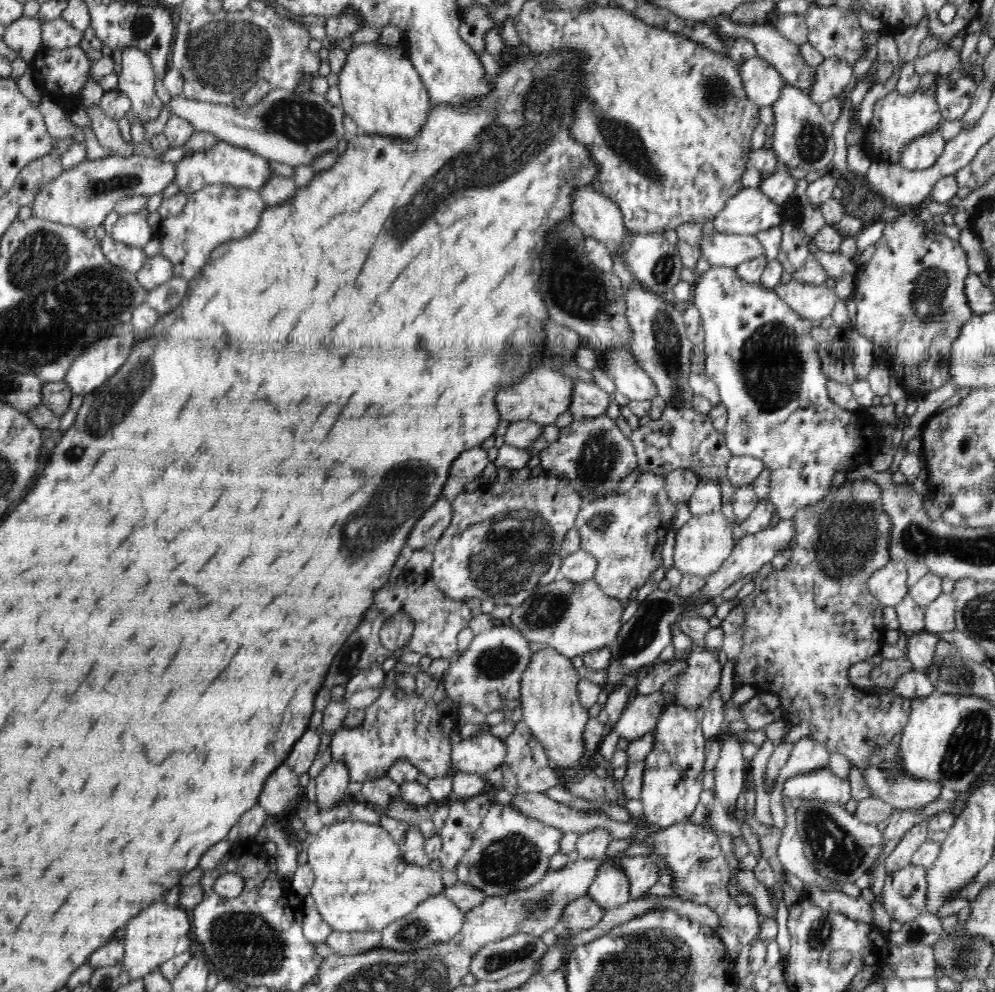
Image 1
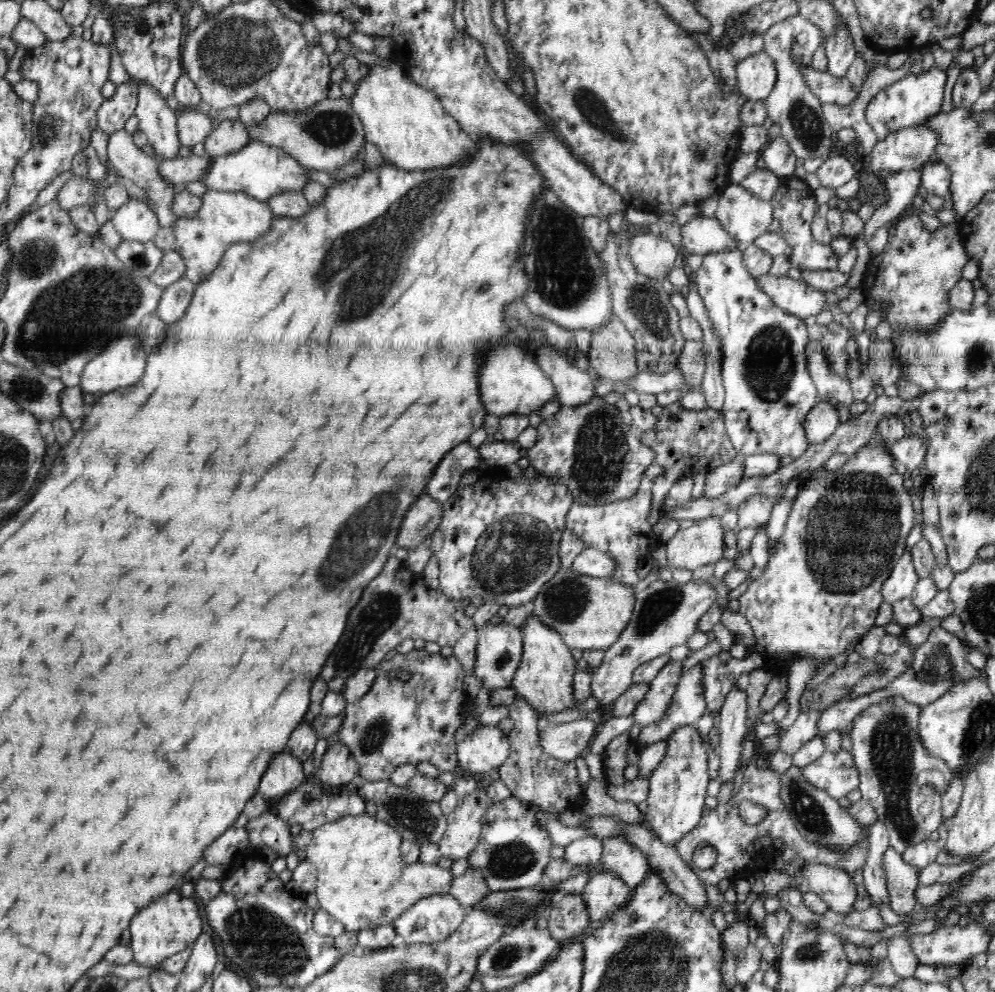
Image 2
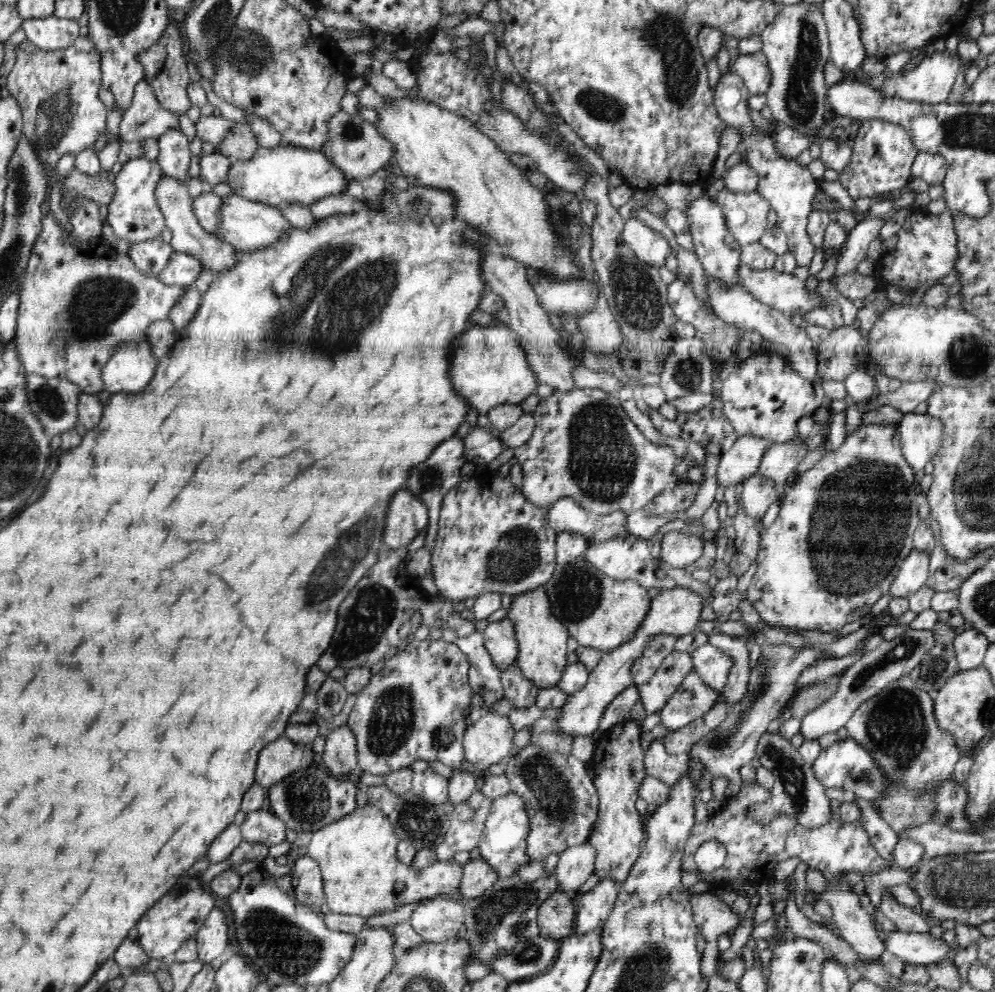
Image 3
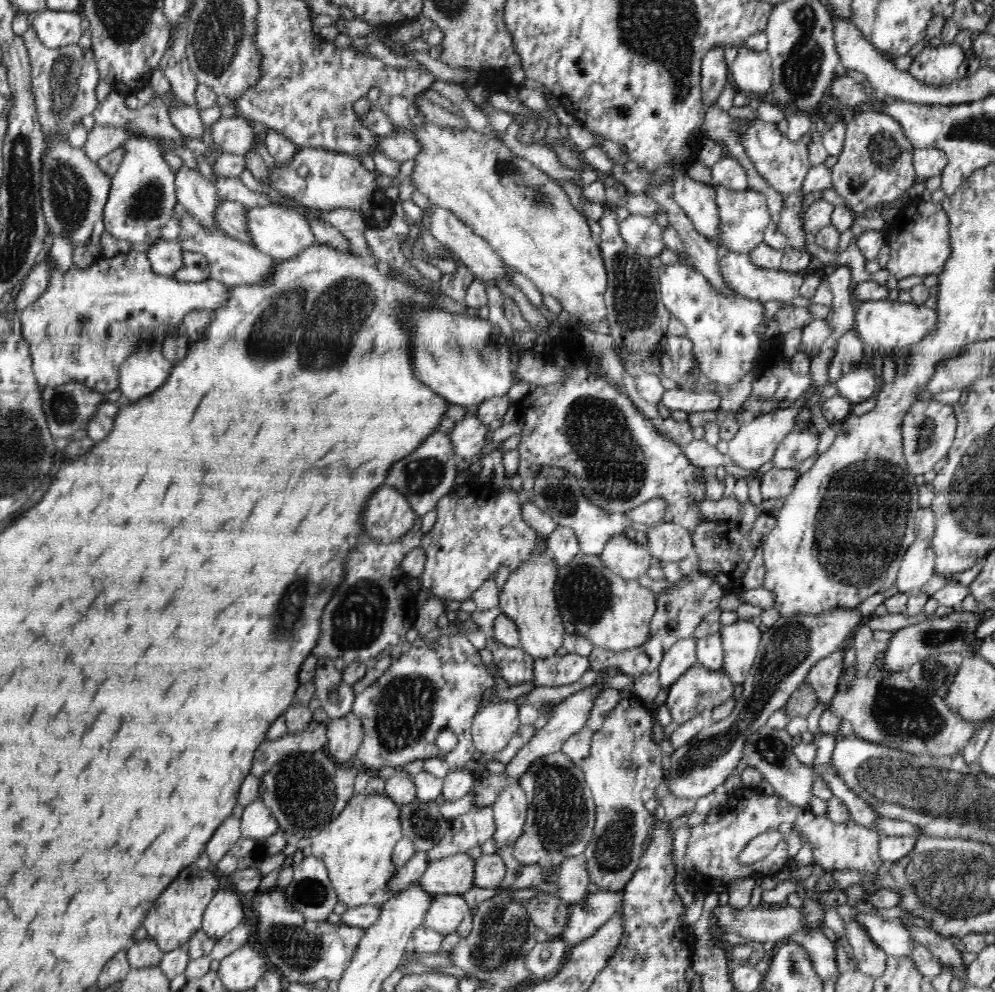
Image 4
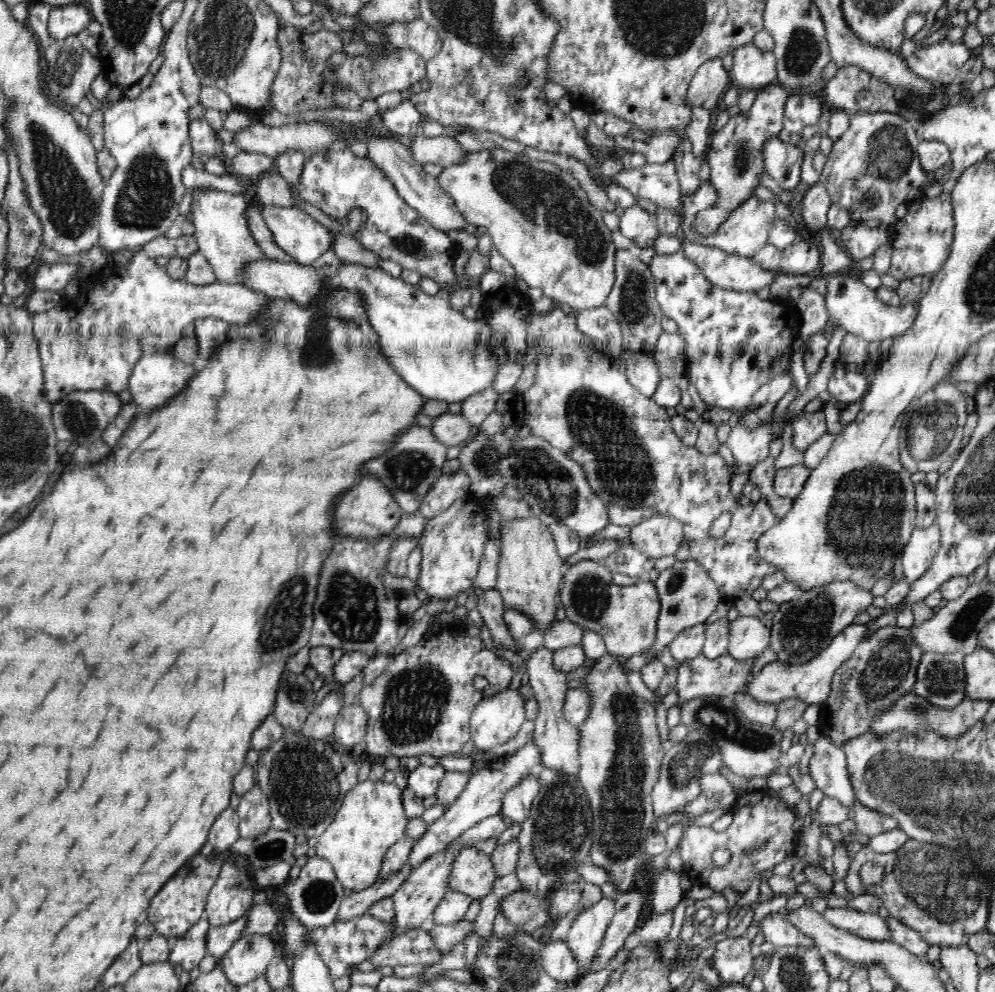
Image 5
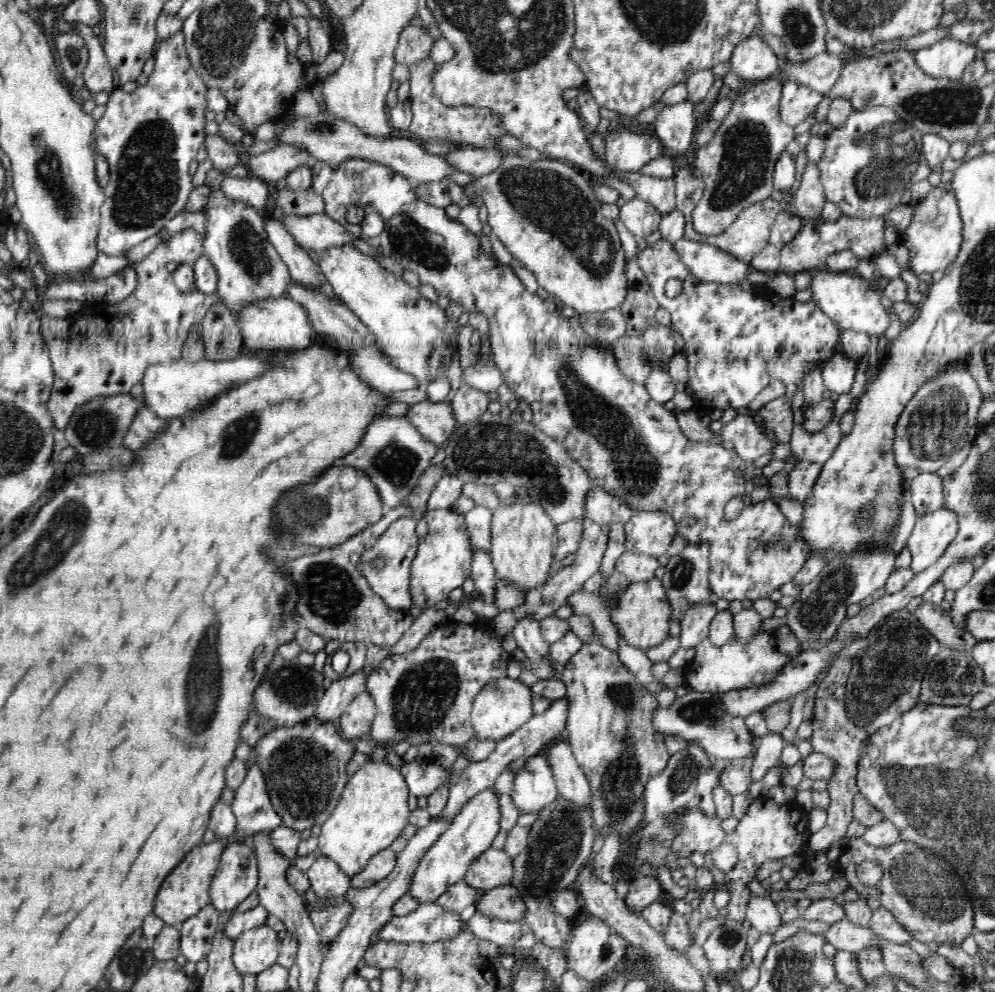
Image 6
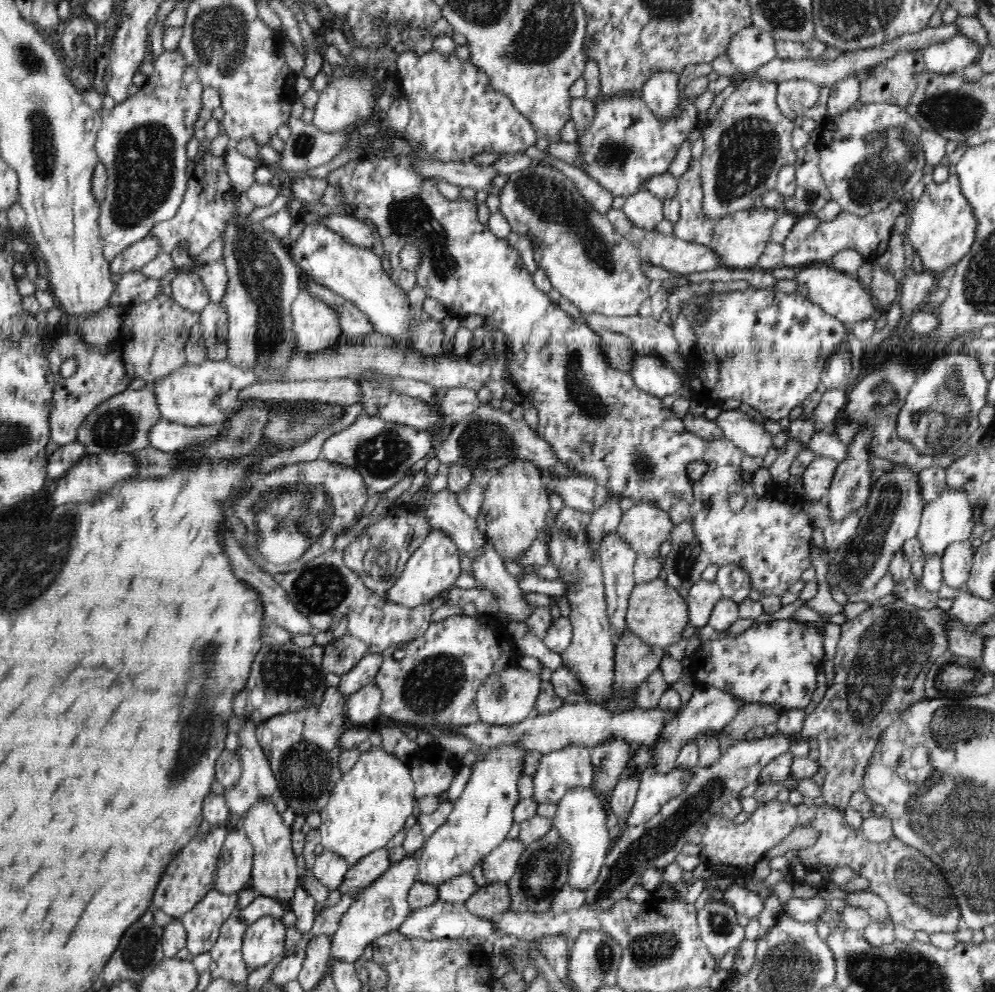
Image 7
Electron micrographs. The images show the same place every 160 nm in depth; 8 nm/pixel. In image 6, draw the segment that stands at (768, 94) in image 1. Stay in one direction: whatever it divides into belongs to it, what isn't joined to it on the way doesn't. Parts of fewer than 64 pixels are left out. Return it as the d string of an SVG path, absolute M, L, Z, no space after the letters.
M758 34L734 48L731 62L731 70L735 71L740 80L764 81L779 75L781 59Z

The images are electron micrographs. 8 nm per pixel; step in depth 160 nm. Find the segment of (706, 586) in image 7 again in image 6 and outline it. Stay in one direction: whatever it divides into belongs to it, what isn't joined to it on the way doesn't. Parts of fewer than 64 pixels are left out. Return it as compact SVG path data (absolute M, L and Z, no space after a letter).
M698 602L696 606L688 608L681 620L680 647L694 649L709 639L709 626L717 612L714 602Z

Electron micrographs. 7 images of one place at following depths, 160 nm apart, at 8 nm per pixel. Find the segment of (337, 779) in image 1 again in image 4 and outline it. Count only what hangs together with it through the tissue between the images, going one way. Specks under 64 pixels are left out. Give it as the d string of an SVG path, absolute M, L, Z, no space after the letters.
M350 711L348 714L329 719L327 725L326 753L340 765L348 765L357 753L363 739L361 720Z

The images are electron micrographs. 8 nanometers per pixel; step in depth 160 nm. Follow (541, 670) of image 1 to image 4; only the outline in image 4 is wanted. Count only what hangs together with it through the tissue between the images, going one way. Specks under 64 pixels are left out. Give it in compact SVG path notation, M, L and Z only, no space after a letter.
M539 549L530 561L510 574L499 594L498 606L501 612L511 618L518 628L520 648L535 660L557 656L565 638L563 618L555 597L558 567L547 549Z

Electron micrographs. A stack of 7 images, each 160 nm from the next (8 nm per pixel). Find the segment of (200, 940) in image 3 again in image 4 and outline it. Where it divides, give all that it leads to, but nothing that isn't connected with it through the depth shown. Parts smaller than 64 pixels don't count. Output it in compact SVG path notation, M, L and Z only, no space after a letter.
M222 885L204 911L201 928L208 936L220 940L245 918L243 905L235 890Z

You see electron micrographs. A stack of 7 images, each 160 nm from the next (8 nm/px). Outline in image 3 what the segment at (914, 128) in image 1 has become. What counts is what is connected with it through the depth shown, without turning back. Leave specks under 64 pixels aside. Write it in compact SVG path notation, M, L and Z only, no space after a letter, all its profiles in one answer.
M949 52L935 53L930 57L925 56L917 67L898 75L889 75L877 83L877 88L886 97L900 97L906 101L923 102L924 104L941 104L948 100L948 95L953 90L957 74L964 65L958 54L950 55Z

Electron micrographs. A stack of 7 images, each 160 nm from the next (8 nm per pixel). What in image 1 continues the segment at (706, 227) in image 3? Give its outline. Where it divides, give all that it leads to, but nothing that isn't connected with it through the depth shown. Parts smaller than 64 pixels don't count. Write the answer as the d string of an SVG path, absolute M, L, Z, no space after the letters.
M714 266L703 274L696 276L696 292L694 292L693 304L698 307L701 319L703 320L703 329L705 332L705 374L708 375L716 384L719 390L721 402L727 408L728 422L726 422L725 441L733 456L751 456L761 460L766 470L770 470L770 493L772 504L778 511L778 517L782 519L794 519L794 516L803 508L810 507L821 502L824 497L829 496L831 492L830 482L834 478L836 472L847 471L850 468L850 460L852 464L858 467L865 462L860 462L860 458L864 460L864 455L860 456L860 446L862 446L862 430L866 428L860 418L863 416L861 412L847 411L842 407L834 404L828 396L828 387L826 387L826 378L828 368L818 357L817 346L810 335L812 322L803 316L797 315L788 305L786 305L775 292L764 288L758 283L747 283L739 277L735 268L727 266Z

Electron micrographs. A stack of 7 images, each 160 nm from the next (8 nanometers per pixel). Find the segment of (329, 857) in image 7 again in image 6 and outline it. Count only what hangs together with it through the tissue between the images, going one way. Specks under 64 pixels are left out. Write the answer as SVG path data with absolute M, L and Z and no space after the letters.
M324 855L317 858L307 870L312 892L321 898L340 898L345 896L350 886L350 876Z

